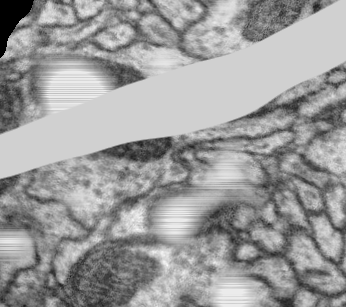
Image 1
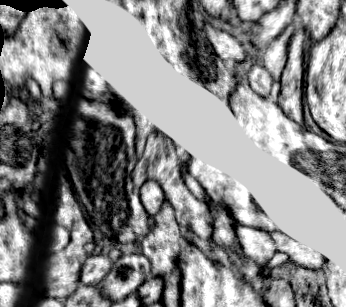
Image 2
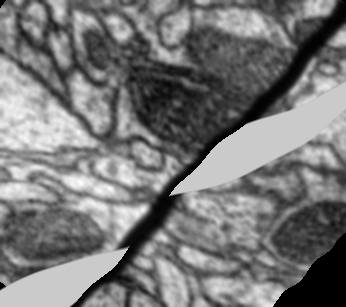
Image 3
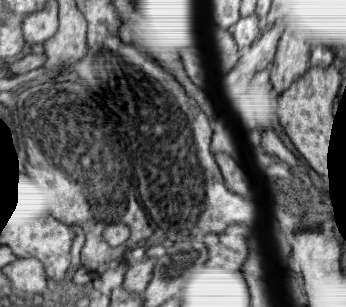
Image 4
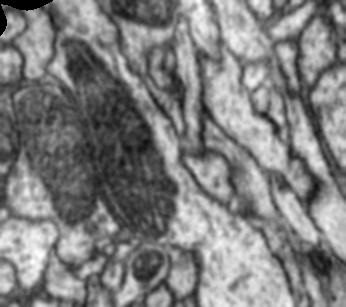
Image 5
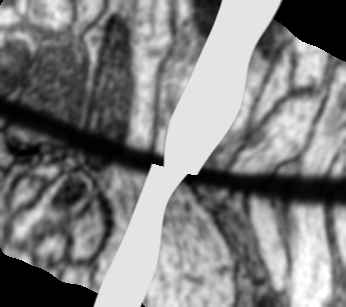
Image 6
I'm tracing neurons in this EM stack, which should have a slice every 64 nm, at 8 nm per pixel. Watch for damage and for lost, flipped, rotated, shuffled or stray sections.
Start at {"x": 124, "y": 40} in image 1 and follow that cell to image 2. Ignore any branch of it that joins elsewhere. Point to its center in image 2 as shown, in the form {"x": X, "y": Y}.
{"x": 230, "y": 51}

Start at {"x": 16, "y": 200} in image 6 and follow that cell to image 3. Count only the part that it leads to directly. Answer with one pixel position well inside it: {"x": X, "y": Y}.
{"x": 118, "y": 26}

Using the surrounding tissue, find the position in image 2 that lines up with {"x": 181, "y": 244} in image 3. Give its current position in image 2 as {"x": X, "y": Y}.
{"x": 219, "y": 55}

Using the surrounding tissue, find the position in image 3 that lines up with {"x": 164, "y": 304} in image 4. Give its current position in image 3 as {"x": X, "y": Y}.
{"x": 69, "y": 3}

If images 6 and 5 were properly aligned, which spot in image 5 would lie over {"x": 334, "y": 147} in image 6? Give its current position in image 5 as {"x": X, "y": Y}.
{"x": 264, "y": 43}

